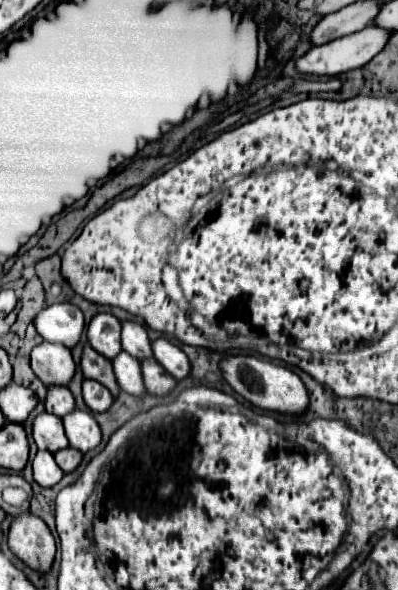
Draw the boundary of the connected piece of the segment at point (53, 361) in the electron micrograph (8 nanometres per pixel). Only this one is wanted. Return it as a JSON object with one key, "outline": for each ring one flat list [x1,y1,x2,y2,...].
{"outline":[[43,341,31,349,31,369,45,385,67,385,75,373,75,363,65,345]]}

